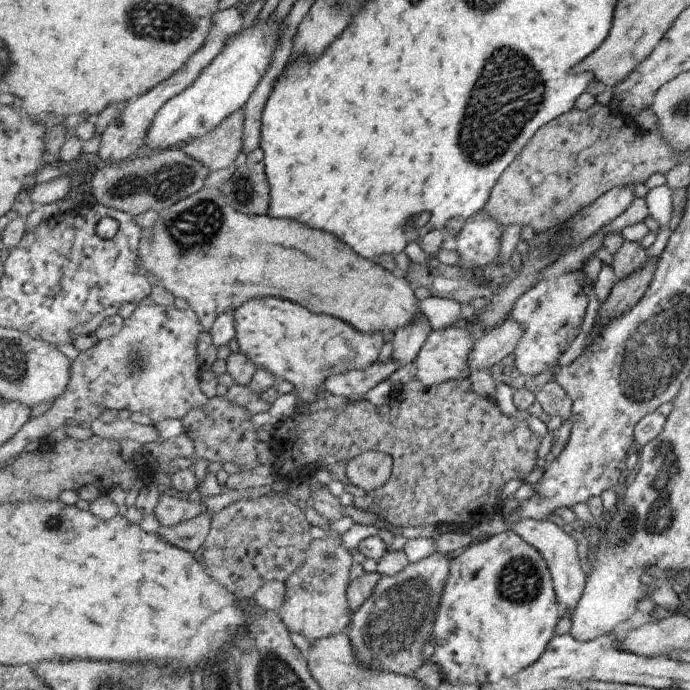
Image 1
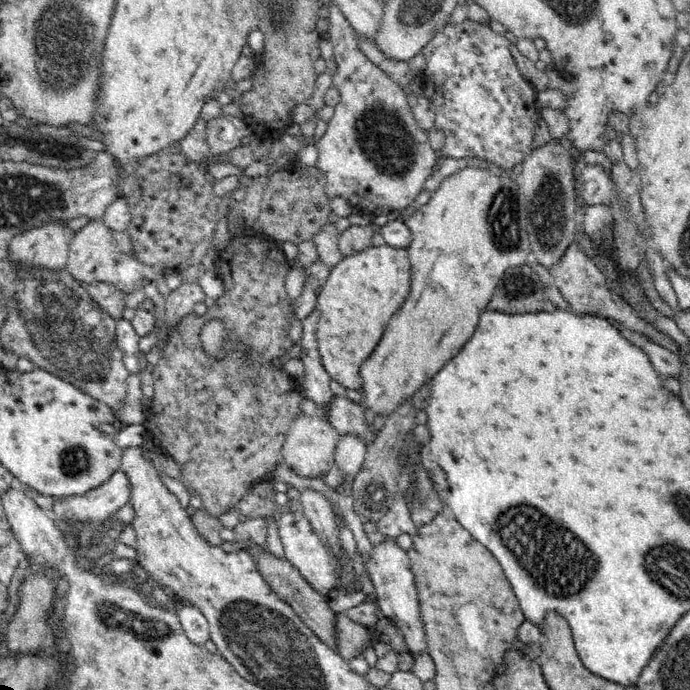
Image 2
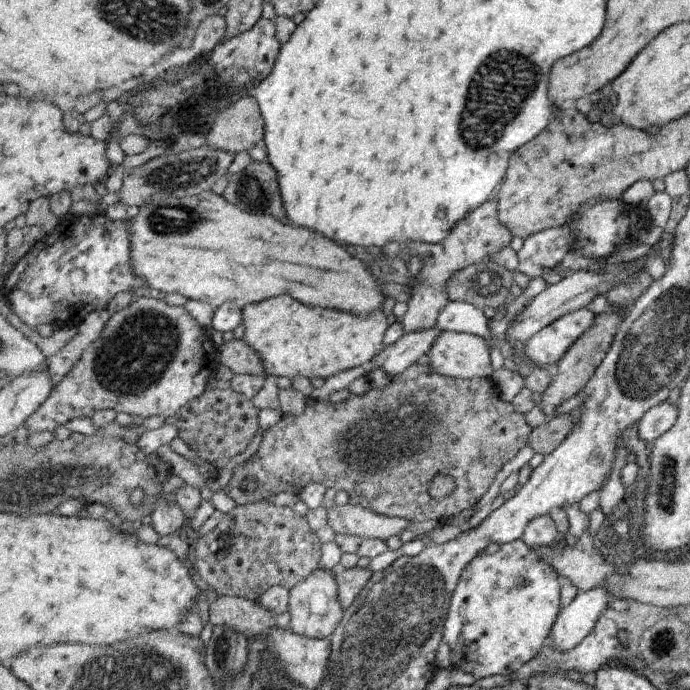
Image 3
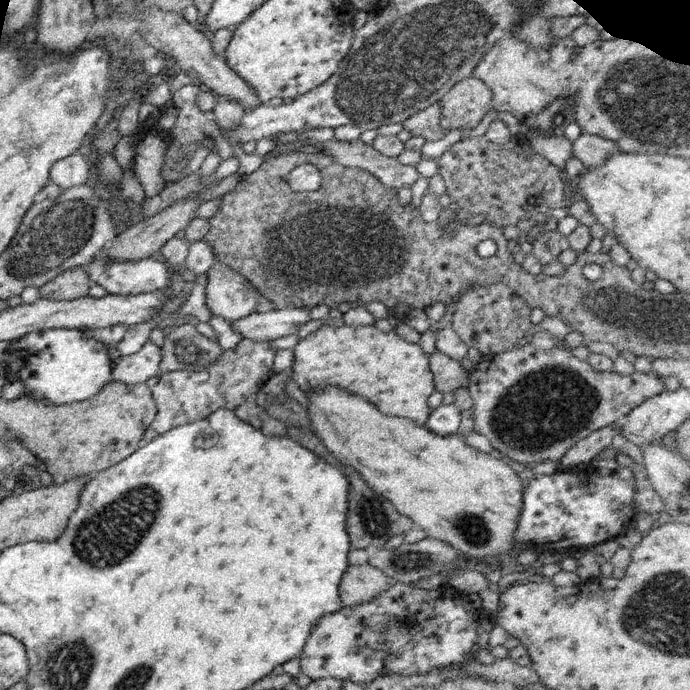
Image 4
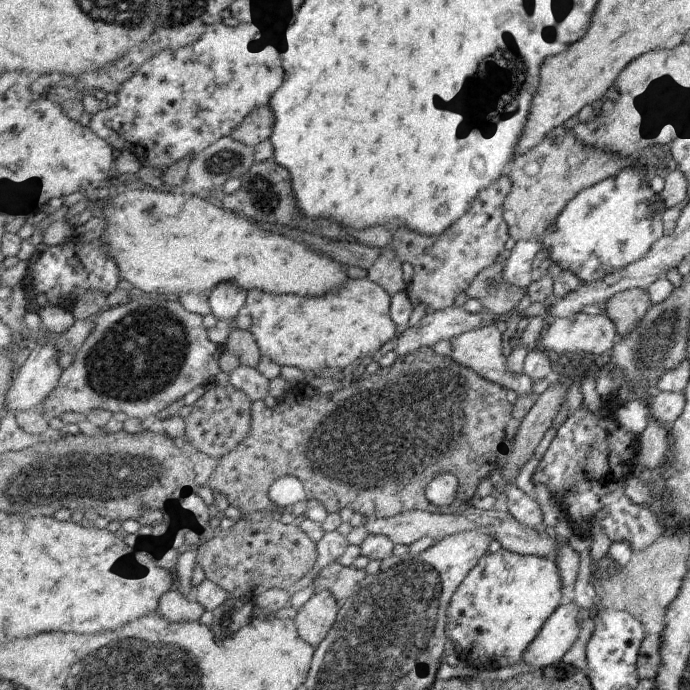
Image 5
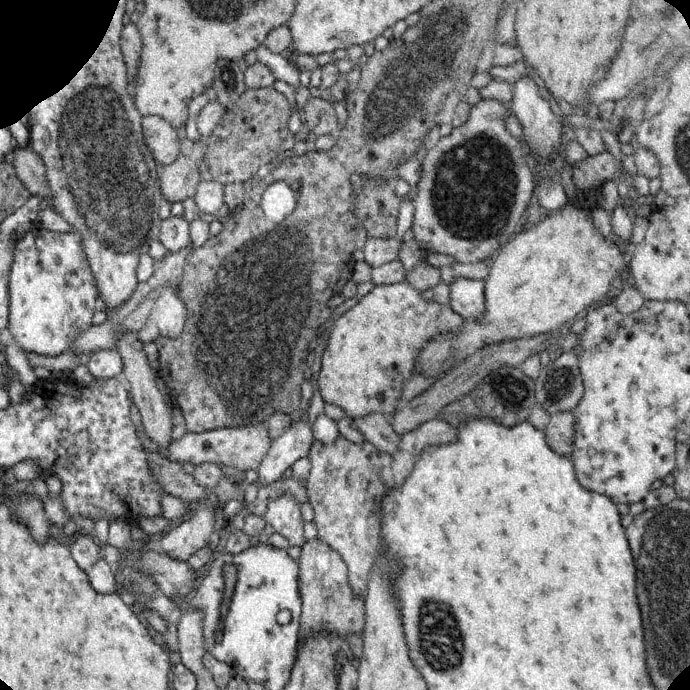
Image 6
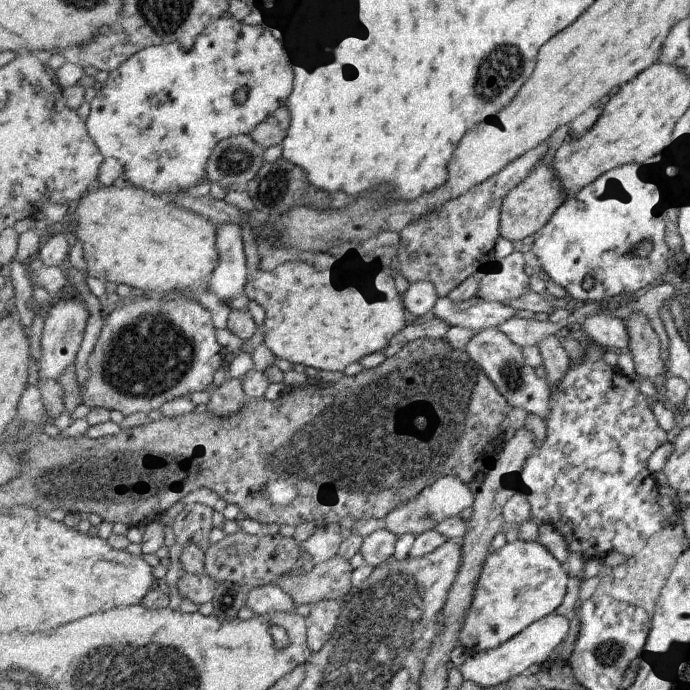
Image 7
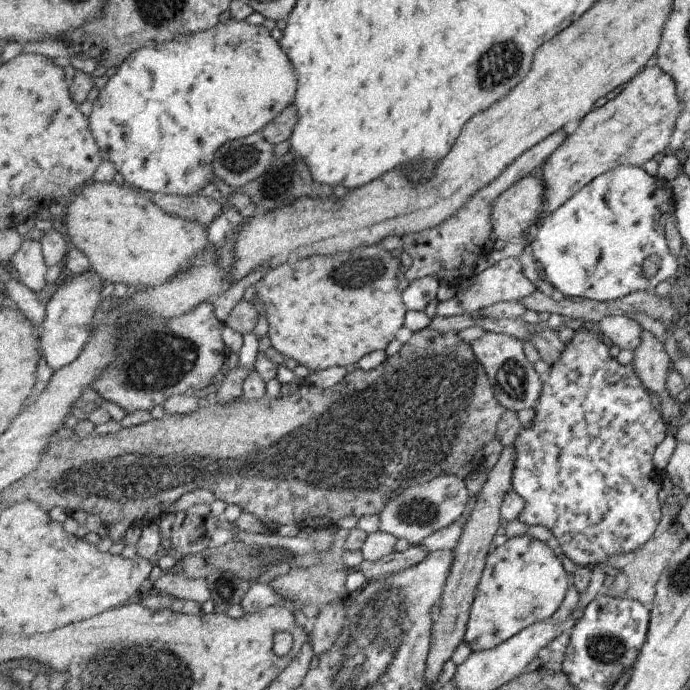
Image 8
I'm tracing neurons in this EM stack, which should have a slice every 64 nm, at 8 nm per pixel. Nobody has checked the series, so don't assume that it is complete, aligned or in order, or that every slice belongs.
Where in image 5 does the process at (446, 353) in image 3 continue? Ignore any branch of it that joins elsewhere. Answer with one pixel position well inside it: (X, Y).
(483, 349)

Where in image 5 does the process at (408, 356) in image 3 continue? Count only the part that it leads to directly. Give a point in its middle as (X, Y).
(445, 324)

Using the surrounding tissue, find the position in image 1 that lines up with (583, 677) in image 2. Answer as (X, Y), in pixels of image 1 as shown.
(612, 36)

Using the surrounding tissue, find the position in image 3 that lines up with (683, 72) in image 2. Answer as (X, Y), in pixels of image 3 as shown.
(1, 80)

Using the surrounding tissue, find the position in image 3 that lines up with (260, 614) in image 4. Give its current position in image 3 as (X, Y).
(331, 63)

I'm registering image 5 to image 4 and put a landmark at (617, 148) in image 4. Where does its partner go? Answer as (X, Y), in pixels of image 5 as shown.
(159, 625)

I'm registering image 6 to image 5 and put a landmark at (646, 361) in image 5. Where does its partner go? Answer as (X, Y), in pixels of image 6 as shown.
(130, 556)

